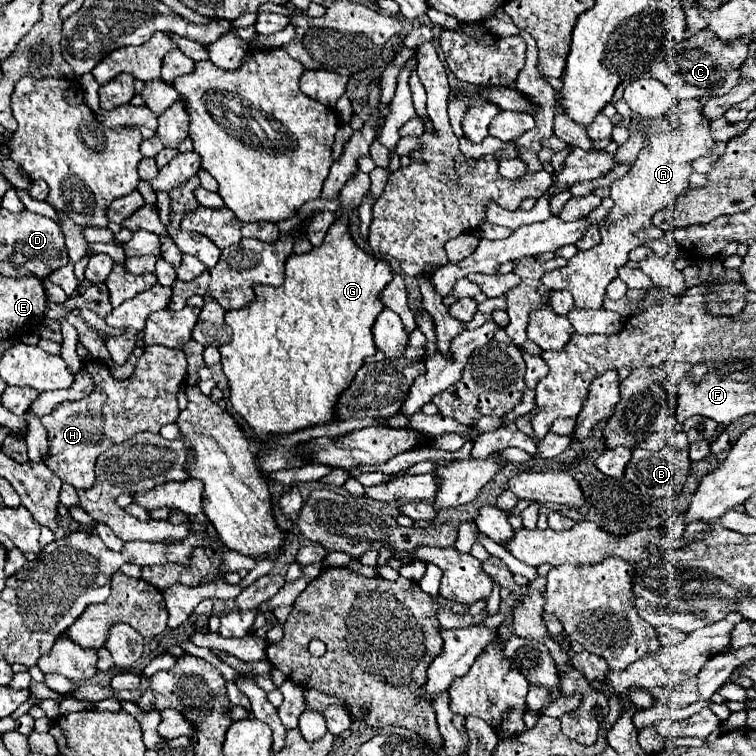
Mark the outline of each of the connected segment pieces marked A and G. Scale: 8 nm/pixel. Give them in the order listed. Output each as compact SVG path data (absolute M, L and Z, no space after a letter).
M680 101L670 109L666 119L672 123L672 129L654 135L638 153L638 159L630 167L630 171L612 183L610 197L614 201L614 207L606 215L612 221L612 225L608 229L602 229L602 243L594 249L578 251L566 267L554 269L542 277L542 283L552 291L570 291L576 299L576 309L604 309L602 303L606 299L606 287L610 281L616 279L616 269L628 261L628 253L632 251L632 247L650 245L658 255L670 253L670 245L666 241L640 241L632 233L644 225L650 225L652 215L656 211L676 205L680 193L686 187L690 187L690 161L706 157L714 145L714 139L708 133L708 121L702 117L698 101Z
M340 219L328 229L326 239L324 239L324 243L320 247L314 247L310 253L304 253L304 255L292 253L288 257L288 261L286 261L286 279L284 279L284 283L280 287L256 285L254 287L256 299L252 301L252 305L248 305L246 309L238 309L238 311L226 311L226 323L232 327L234 337L232 337L232 341L228 345L220 347L220 353L222 353L220 365L222 365L222 371L224 371L226 379L228 379L230 403L234 407L234 411L250 425L250 429L254 431L256 437L264 439L264 437L270 437L270 435L290 435L290 433L296 433L296 431L302 431L302 429L308 429L308 427L330 425L330 423L336 421L334 407L338 405L338 397L346 391L346 387L350 387L350 381L354 381L358 369L364 365L364 359L372 357L378 351L376 343L374 343L374 335L372 335L372 325L374 325L378 313L384 309L382 301L378 299L378 293L390 281L392 281L390 265L386 261L378 261L378 259L370 257L360 247L356 247L356 243L352 241L352 237L348 233L346 219Z

